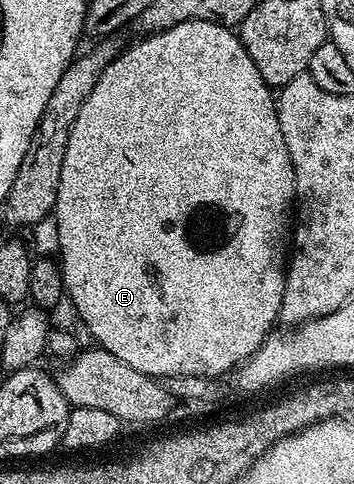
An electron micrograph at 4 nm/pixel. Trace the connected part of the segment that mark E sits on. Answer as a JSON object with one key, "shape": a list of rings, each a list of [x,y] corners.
{"shape":[[[188,20],[141,39],[145,40],[130,48],[128,45],[106,66],[91,94],[87,94],[79,118],[75,118],[69,131],[55,209],[65,296],[73,303],[86,330],[97,339],[94,340],[96,347],[115,354],[119,362],[127,362],[127,366],[154,378],[221,378],[224,372],[232,373],[253,356],[278,323],[287,267],[287,241],[291,236],[291,213],[297,194],[295,174],[287,154],[287,142],[283,142],[283,130],[279,130],[274,89],[270,88],[263,74],[259,74],[240,35],[230,25]]]}

